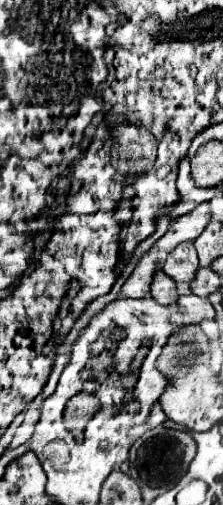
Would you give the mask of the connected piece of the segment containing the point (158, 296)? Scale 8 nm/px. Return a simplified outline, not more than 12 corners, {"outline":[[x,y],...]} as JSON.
{"outline":[[156,272],[152,282],[152,298],[162,306],[178,300],[172,280]]}

